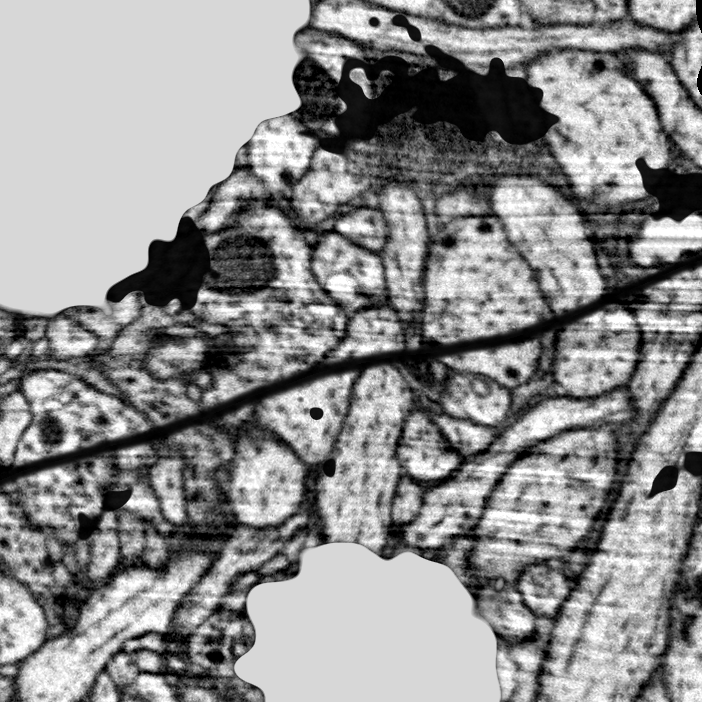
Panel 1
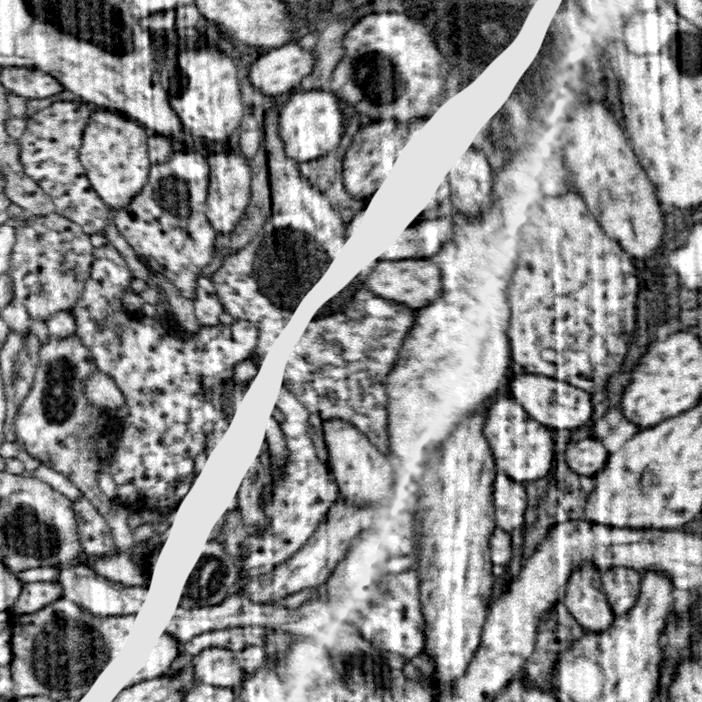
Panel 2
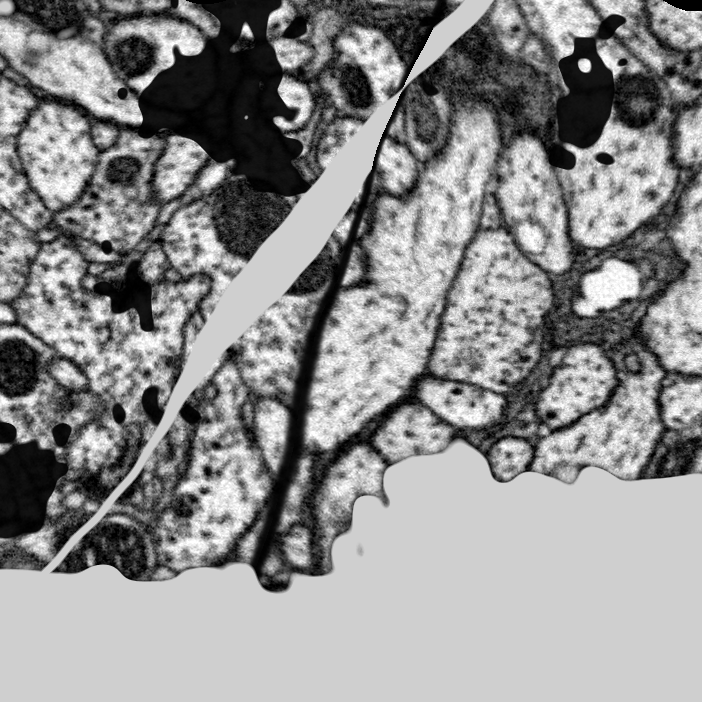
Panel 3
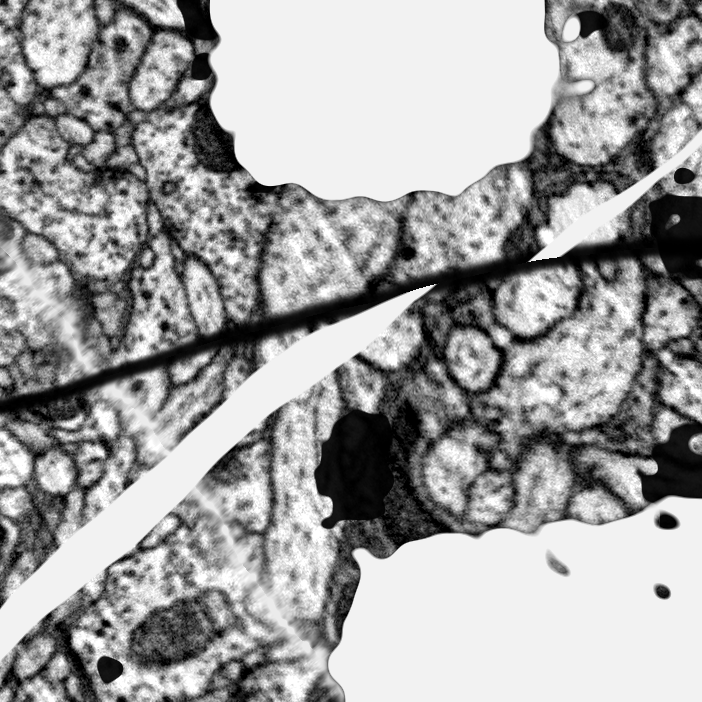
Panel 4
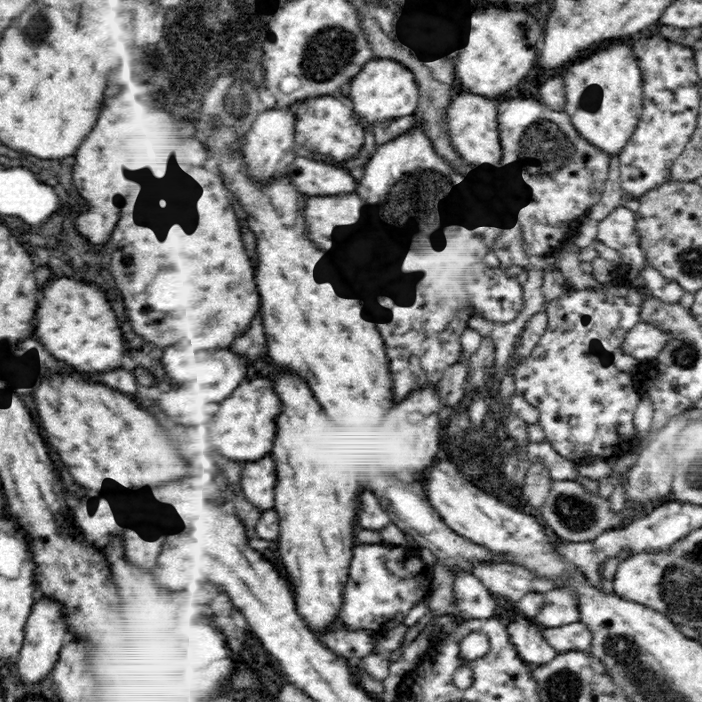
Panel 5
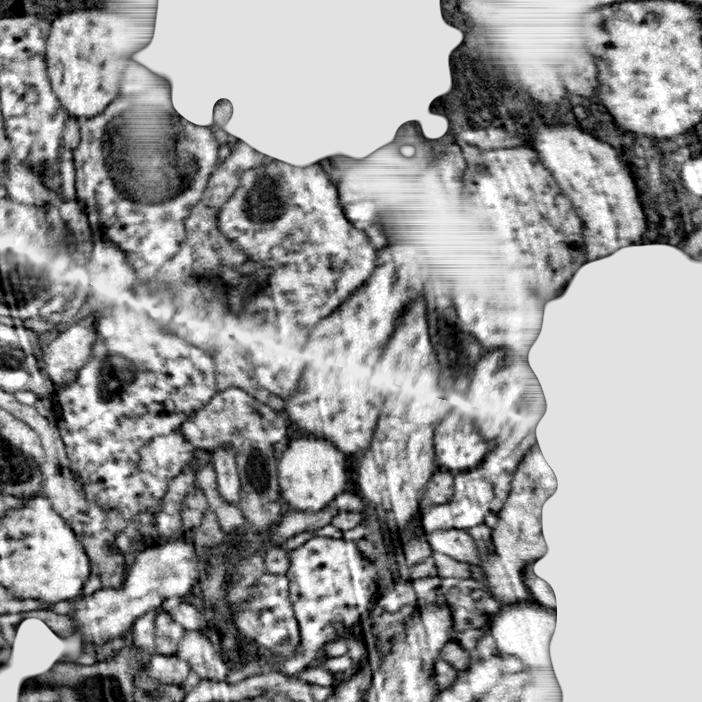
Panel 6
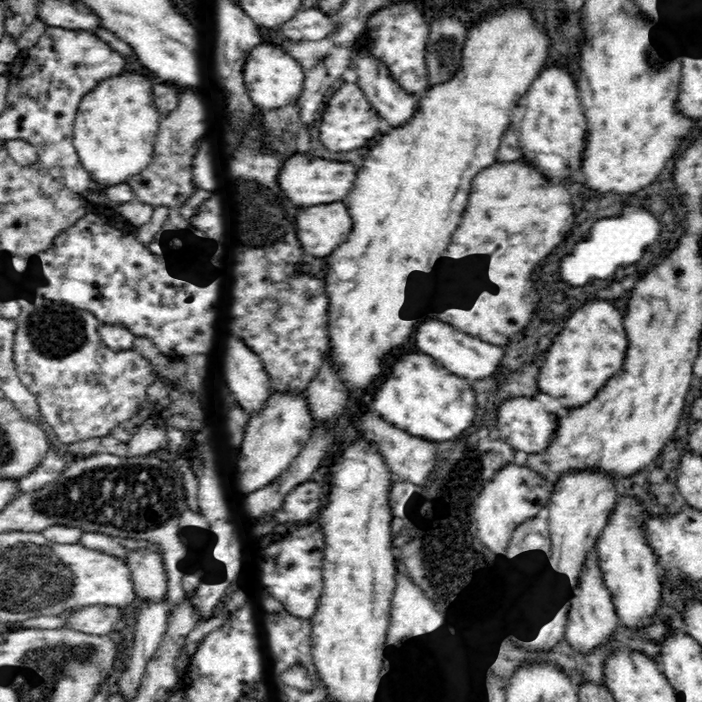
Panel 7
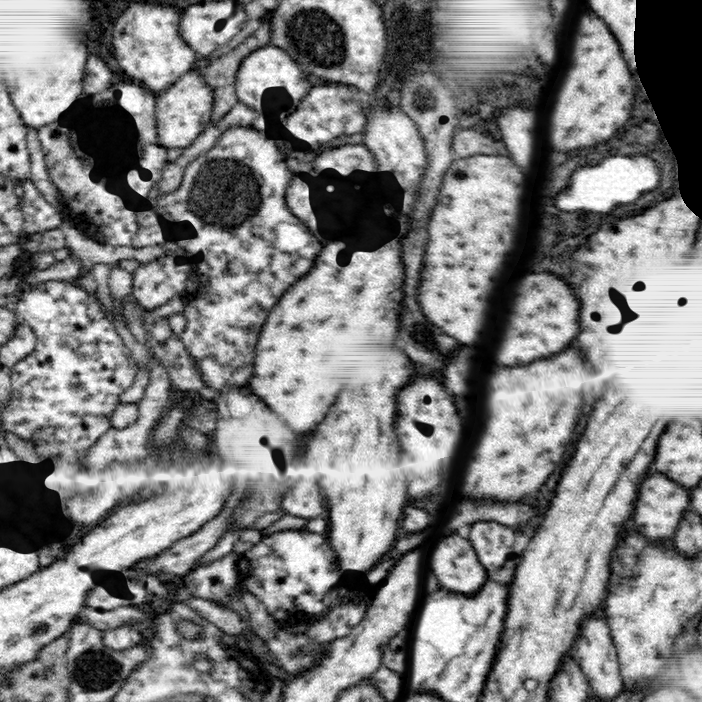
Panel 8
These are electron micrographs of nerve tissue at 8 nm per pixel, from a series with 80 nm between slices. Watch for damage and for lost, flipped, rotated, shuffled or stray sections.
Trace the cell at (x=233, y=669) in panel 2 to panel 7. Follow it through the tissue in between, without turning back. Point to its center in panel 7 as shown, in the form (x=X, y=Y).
(x=150, y=577)

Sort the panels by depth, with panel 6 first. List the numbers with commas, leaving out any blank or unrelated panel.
6, 1, 8, 5, 2, 3, 4, 7

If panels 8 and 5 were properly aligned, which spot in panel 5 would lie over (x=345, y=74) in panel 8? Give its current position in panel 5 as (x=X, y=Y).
(x=306, y=87)

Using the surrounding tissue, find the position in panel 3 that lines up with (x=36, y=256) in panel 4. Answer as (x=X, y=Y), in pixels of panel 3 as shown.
(x=75, y=384)

